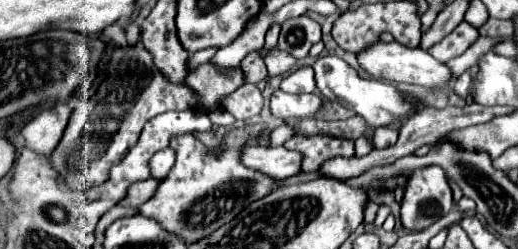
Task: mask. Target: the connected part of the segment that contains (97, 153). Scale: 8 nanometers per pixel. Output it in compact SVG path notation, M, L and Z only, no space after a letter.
M139 41L135 47L109 47L109 75L101 83L95 97L89 99L89 125L81 135L81 141L73 137L71 123L57 149L51 155L51 167L63 177L73 191L89 191L91 187L107 181L109 169L119 163L129 147L133 147L141 135L143 125L165 111L197 109L197 99L187 85L175 85L167 81L153 65L151 55Z

